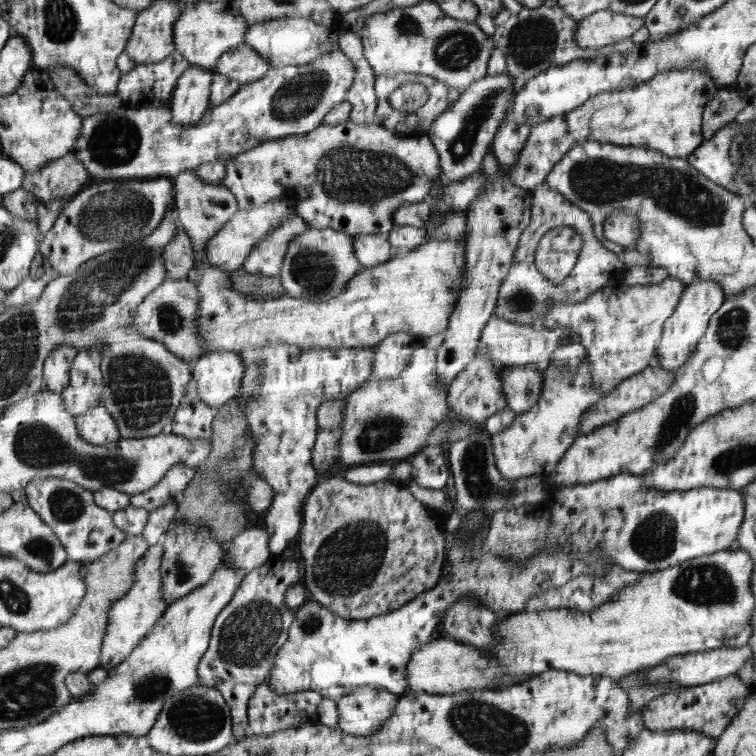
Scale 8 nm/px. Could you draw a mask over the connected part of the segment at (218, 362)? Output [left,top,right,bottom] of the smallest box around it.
[192,353,246,408]

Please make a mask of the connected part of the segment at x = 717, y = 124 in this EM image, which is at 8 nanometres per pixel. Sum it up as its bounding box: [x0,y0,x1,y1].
[701,88,747,140]

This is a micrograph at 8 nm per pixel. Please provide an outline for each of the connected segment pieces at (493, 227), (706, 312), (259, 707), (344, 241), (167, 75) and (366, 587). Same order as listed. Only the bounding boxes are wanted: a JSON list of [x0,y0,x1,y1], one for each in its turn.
[[434,146,531,390],[655,280,726,371],[249,680,323,736],[279,226,362,302],[118,50,190,109],[294,477,446,620]]

